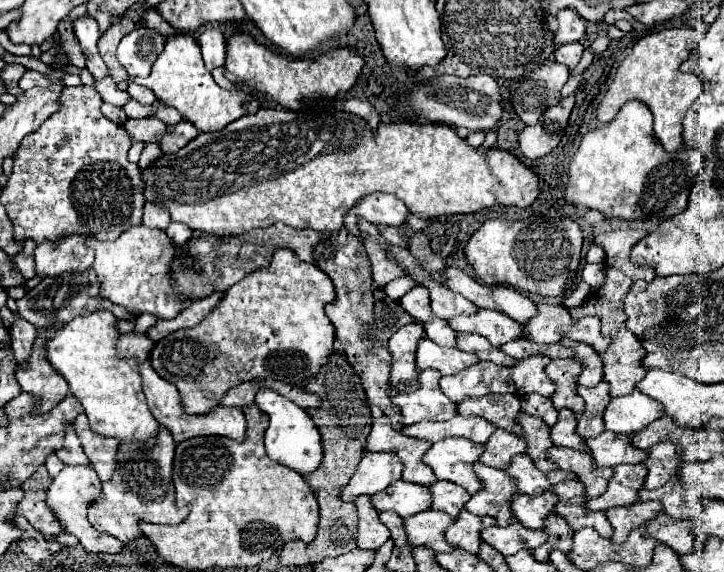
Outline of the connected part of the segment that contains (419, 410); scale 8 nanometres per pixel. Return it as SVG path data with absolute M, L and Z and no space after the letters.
M423 370L419 374L419 388L411 394L391 396L393 404L401 408L403 424L417 424L423 420L449 420L457 414L457 404L449 402L439 388L441 374L437 370Z

